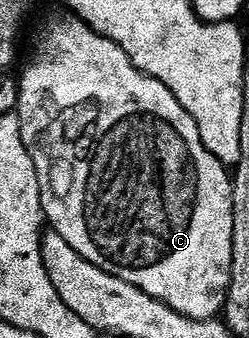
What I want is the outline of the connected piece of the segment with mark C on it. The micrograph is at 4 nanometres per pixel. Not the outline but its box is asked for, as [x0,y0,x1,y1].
[16,16,233,322]

